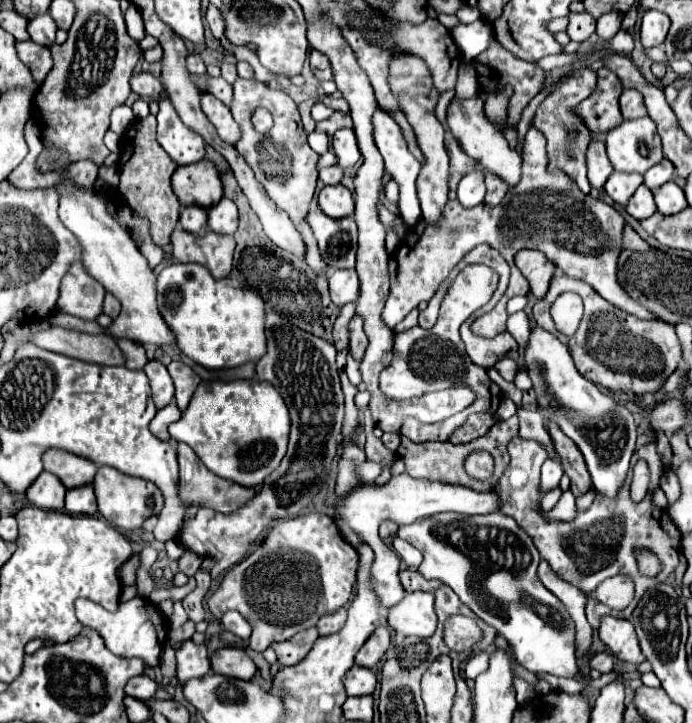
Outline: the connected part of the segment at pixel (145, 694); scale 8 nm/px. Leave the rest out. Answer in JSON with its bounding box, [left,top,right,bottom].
[125,674,157,700]

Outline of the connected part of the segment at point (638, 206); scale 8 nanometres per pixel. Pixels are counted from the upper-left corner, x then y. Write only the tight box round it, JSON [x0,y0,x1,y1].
[625,184,657,220]

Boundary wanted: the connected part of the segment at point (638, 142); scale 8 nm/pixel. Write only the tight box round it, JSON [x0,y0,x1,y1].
[606,116,661,174]

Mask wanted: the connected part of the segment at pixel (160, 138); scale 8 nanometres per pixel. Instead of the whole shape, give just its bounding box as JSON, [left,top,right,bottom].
[157,98,205,166]

